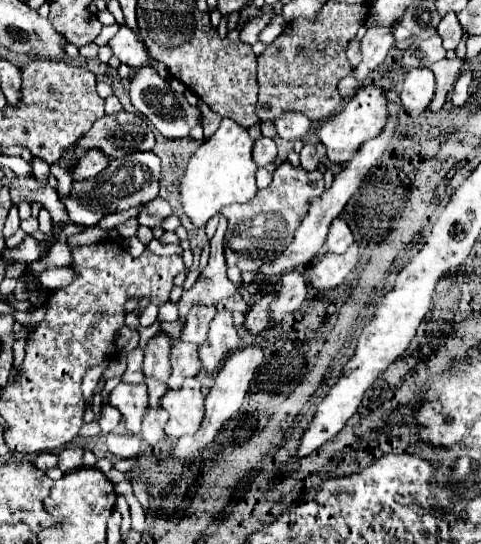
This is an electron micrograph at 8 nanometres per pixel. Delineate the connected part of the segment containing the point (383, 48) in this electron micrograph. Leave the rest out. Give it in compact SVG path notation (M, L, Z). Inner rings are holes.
M367 29L365 37L361 39L363 59L353 69L353 75L359 83L363 83L371 75L371 71L377 69L385 61L391 45L393 45L393 37L389 29Z

